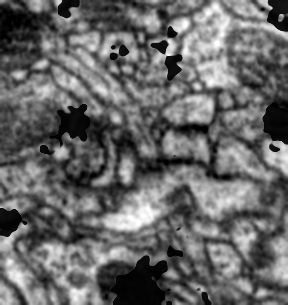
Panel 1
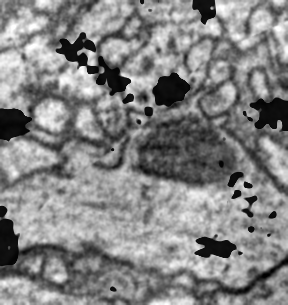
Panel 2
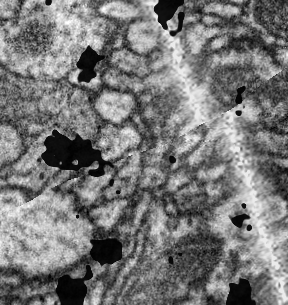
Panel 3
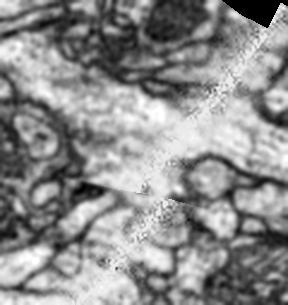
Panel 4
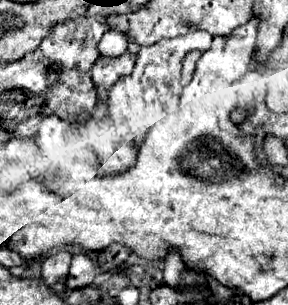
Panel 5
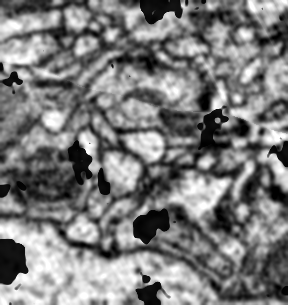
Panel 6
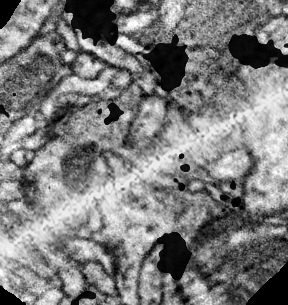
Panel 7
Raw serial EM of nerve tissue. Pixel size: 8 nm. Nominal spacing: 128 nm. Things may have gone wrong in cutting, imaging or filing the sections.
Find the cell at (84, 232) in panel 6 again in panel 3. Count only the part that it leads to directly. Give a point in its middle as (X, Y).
(107, 216)

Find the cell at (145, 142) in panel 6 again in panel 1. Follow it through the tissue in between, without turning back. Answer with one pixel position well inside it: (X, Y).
(197, 110)

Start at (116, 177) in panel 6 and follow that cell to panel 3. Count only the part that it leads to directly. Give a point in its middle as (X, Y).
(114, 141)

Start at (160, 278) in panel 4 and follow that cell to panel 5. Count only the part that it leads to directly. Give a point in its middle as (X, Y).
(113, 44)

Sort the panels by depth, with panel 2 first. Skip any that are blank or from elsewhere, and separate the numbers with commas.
2, 5, 4, 1, 3, 7, 6

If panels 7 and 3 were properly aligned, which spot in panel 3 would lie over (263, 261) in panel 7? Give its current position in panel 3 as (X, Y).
(167, 289)

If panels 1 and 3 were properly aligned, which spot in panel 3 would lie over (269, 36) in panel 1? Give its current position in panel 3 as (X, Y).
(31, 17)

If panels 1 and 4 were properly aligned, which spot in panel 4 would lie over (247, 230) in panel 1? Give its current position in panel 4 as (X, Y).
(263, 115)

